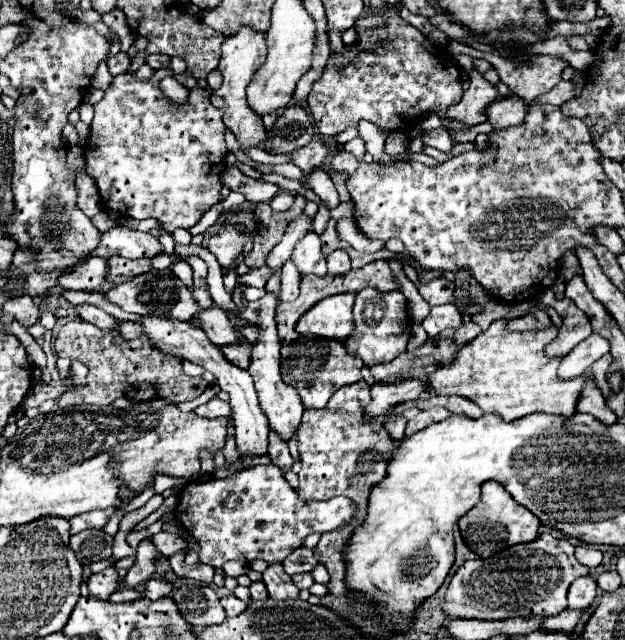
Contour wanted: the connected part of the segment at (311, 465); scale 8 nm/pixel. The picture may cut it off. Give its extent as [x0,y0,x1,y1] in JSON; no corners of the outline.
[297,381,399,597]

